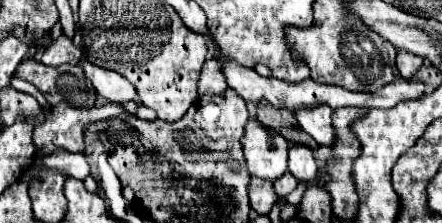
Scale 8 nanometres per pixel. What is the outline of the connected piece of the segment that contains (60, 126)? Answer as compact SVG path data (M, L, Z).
M59 103L55 107L49 107L47 109L47 115L43 119L43 123L35 125L35 133L33 133L33 145L35 145L35 155L49 155L53 153L55 149L65 149L65 151L85 151L85 141L83 141L83 131L89 123L95 123L95 121L107 121L107 119L113 119L113 117L123 117L127 115L127 111L121 107L121 105L103 105L103 113L99 107L93 107L93 109L77 109L77 107L71 107L67 103Z

